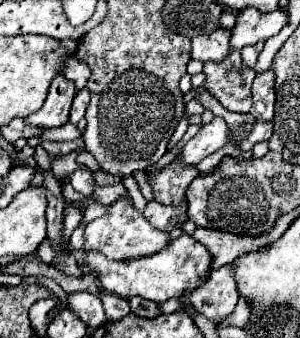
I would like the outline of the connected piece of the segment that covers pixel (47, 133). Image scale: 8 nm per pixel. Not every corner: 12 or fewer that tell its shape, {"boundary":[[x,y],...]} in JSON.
{"boundary":[[75,124],[43,130],[41,140],[77,140]]}

